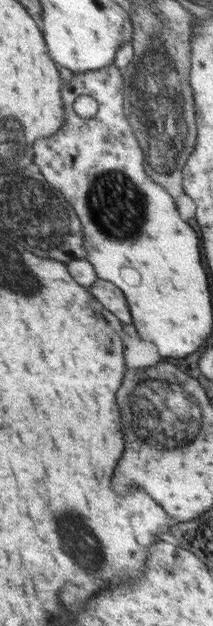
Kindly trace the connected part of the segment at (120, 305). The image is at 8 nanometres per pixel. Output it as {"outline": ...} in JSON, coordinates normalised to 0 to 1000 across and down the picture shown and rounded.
{"outline":[[[460,446],[418,458],[418,463],[451,473],[451,479],[563,508],[582,519],[624,516],[615,490],[559,457],[545,457],[531,450]]]}

